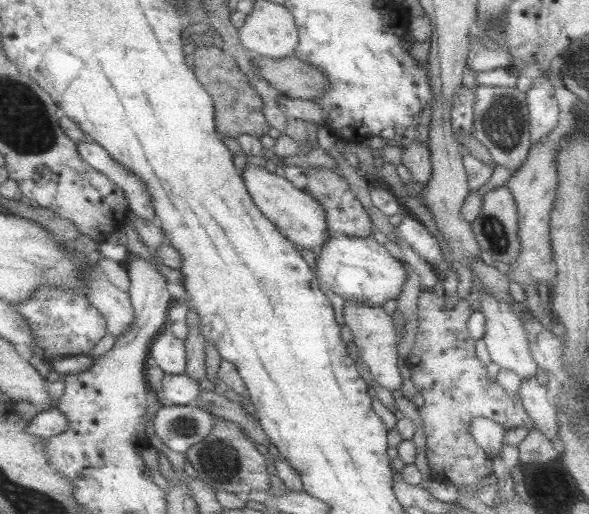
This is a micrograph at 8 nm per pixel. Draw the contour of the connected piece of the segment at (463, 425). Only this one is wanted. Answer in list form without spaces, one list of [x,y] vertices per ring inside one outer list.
[[[428,286],[428,291],[420,290],[417,296],[417,334],[414,346],[410,350],[406,364],[410,373],[409,379],[423,398],[423,405],[419,408],[420,420],[423,424],[425,436],[425,456],[431,472],[432,480],[448,482],[454,486],[474,484],[486,475],[491,474],[491,461],[470,434],[473,418],[482,416],[502,425],[504,430],[511,428],[531,428],[530,417],[522,406],[520,397],[516,393],[504,390],[496,381],[489,383],[485,365],[478,360],[475,352],[475,340],[472,340],[466,323],[471,314],[469,304],[460,302],[454,306],[446,304],[445,295],[439,296]]]

